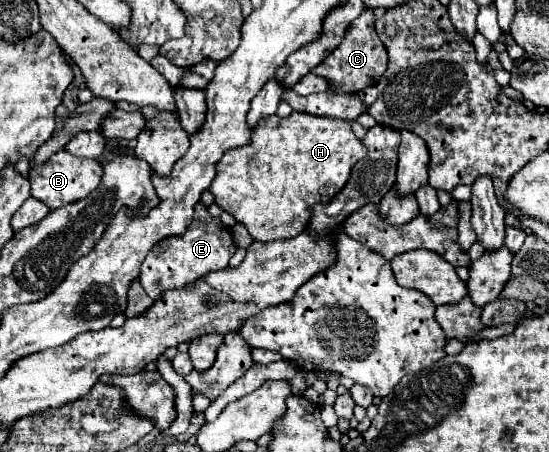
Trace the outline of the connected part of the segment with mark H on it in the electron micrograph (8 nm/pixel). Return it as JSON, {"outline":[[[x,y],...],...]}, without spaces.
{"outline":[[[295,111],[285,119],[271,115],[253,129],[251,143],[231,149],[221,157],[217,175],[211,183],[211,193],[215,195],[215,203],[243,223],[255,241],[289,239],[307,229],[313,205],[329,203],[347,183],[353,165],[365,155],[367,147],[353,135],[351,123],[343,119],[311,117],[309,113]]]}

